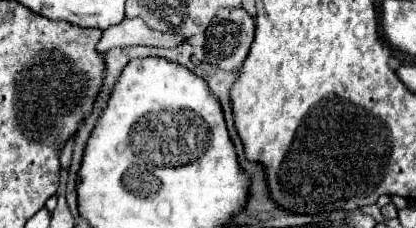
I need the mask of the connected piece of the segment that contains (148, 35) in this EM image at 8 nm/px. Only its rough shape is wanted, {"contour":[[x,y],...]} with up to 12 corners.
{"contour":[[141,18],[109,26],[97,44],[99,52],[115,46],[173,48],[185,38],[151,30]]}

